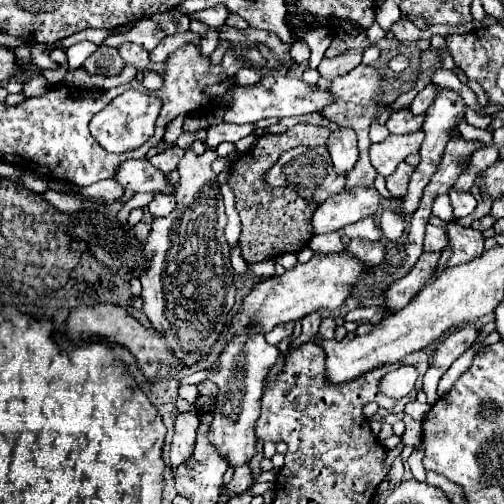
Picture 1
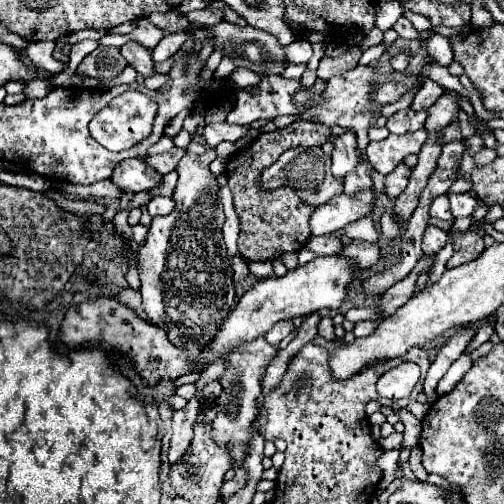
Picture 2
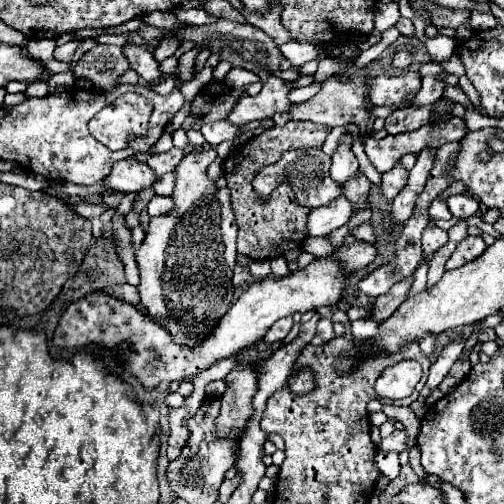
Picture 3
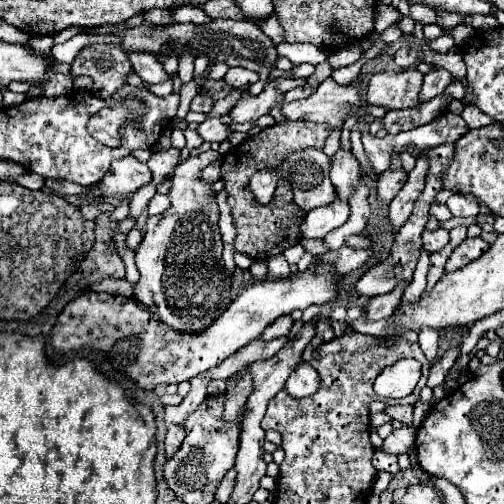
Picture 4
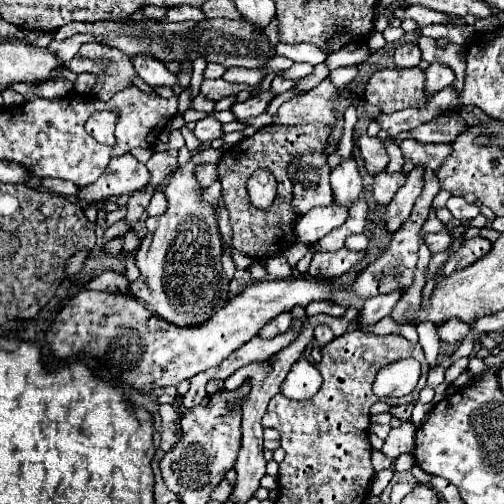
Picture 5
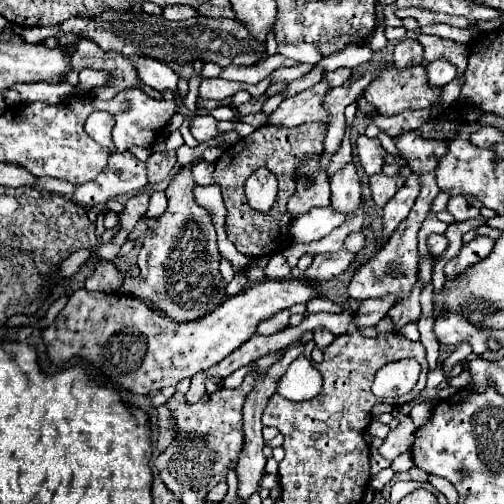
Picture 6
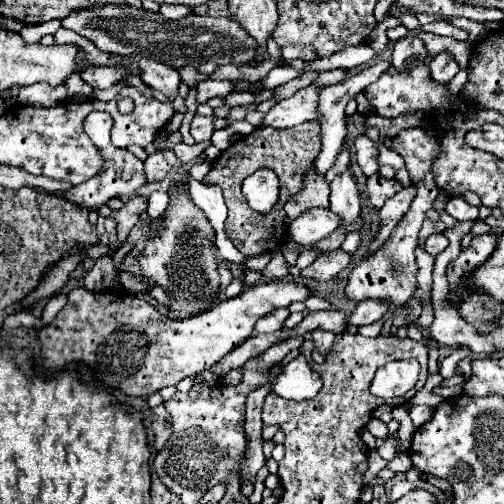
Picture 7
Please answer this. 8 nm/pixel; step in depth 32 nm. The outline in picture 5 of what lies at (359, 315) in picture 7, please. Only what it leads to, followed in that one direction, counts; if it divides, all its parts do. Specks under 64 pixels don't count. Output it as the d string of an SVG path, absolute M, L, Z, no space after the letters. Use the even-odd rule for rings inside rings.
M400 290L384 294L384 296L374 296L366 300L366 306L360 312L360 324L376 324L378 320L382 320L384 316L390 316L392 308L396 306L396 302L400 300Z

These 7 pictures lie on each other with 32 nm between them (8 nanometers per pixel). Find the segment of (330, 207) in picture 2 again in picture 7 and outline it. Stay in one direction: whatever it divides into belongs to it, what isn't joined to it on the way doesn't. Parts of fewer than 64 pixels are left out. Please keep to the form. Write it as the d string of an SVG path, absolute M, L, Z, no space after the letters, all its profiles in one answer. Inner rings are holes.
M312 208L290 224L290 236L296 244L312 244L326 238L342 224L342 218L330 208Z

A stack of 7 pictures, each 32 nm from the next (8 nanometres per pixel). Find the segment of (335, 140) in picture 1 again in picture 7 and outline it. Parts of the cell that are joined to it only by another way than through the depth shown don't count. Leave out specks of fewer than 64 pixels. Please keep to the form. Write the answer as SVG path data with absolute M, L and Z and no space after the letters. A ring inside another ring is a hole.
M350 166L330 182L330 210L342 216L342 224L352 224L360 216L360 192Z

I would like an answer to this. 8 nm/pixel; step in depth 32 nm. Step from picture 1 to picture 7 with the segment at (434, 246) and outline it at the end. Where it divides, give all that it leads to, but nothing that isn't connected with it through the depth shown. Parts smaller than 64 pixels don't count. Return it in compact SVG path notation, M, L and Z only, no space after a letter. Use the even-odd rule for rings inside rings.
M432 234L426 240L426 252L432 256L438 256L446 246L448 246L448 240L444 234Z

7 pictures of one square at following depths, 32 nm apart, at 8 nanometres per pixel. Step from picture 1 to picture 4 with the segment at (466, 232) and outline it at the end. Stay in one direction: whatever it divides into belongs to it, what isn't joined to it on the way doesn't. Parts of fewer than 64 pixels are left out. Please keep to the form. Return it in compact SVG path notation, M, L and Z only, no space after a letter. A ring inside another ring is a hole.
M466 238L448 258L446 262L446 272L452 272L456 268L462 268L464 264L470 264L472 260L480 258L486 250L490 248L488 242L484 242L482 238Z

